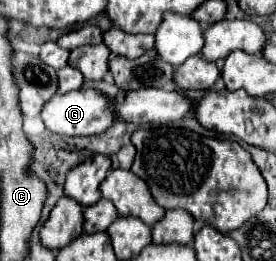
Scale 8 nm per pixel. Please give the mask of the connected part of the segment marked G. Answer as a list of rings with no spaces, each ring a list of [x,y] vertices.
[[[75,90],[69,94],[57,94],[43,106],[43,122],[45,126],[61,136],[93,136],[103,134],[113,126],[117,120],[115,112],[111,110],[111,100],[99,90]]]

